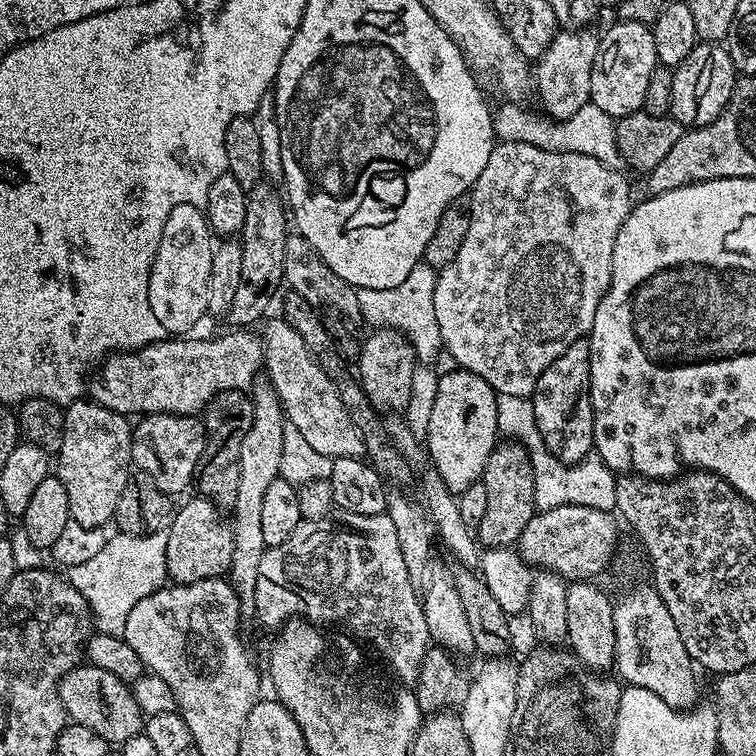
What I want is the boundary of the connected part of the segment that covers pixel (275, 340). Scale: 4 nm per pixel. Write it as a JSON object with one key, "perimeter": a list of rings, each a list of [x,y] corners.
{"perimeter":[[[283,318],[269,319],[263,325],[264,367],[267,383],[278,394],[280,407],[284,410],[287,423],[297,428],[311,448],[331,458],[338,456],[365,455],[363,435],[350,420],[342,399],[336,392],[332,380],[323,372],[312,352],[307,348],[298,331]]]}

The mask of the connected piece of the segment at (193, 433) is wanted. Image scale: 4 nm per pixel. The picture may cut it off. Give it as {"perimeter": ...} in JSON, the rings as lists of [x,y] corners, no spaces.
{"perimeter":[[[153,412],[141,420],[144,421],[140,425],[137,423],[132,429],[132,464],[139,471],[146,473],[156,483],[158,490],[162,490],[165,494],[186,491],[193,483],[198,458],[202,458],[206,439],[203,423],[196,416],[175,416],[165,412]]]}

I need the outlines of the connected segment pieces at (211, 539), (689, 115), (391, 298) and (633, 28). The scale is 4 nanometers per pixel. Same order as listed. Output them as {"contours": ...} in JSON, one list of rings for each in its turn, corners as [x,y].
{"contours":[[[[195,499],[186,501],[177,512],[175,509],[166,528],[168,580],[177,584],[227,577],[230,562],[234,558],[234,542],[229,521],[220,517],[221,509],[212,501]]],[[[697,42],[694,50],[690,50],[684,61],[674,68],[674,102],[670,113],[672,119],[684,125],[685,129],[701,128],[714,122],[730,103],[730,94],[737,79],[736,67],[723,43]]],[[[425,262],[420,263],[410,272],[408,278],[398,287],[390,290],[357,289],[360,316],[373,327],[392,328],[404,334],[416,353],[419,363],[432,362],[437,354],[441,353],[441,331],[438,330],[437,318],[434,315],[434,286],[436,285],[437,271]]],[[[617,19],[599,37],[598,54],[590,70],[590,103],[614,118],[641,111],[646,102],[646,85],[658,67],[651,27],[642,22]]]]}

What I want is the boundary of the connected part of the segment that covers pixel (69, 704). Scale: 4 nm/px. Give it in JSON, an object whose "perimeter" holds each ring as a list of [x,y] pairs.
{"perimeter":[[[81,662],[60,679],[58,691],[60,693],[60,701],[64,707],[65,717],[71,723],[84,726],[86,730],[92,730],[94,734],[98,734],[98,738],[106,738],[109,746],[122,746],[130,738],[143,733],[146,717],[140,711],[136,699],[132,697],[131,687],[114,674],[108,672],[108,670],[99,669],[89,662]]]}

